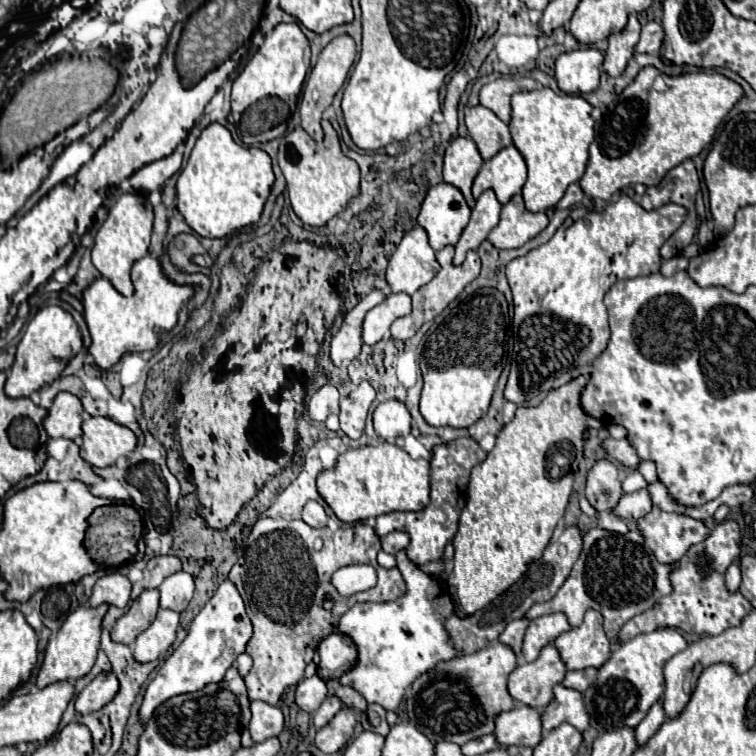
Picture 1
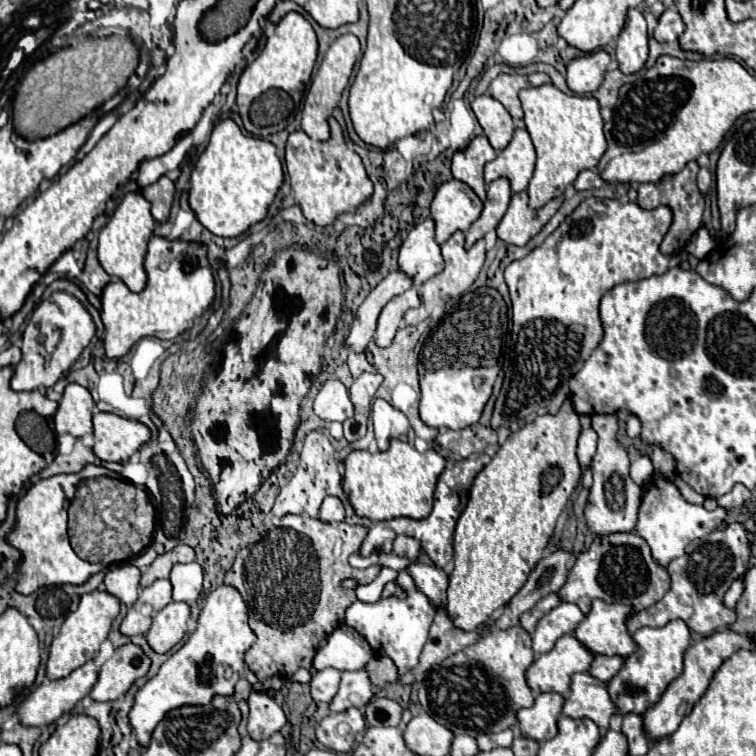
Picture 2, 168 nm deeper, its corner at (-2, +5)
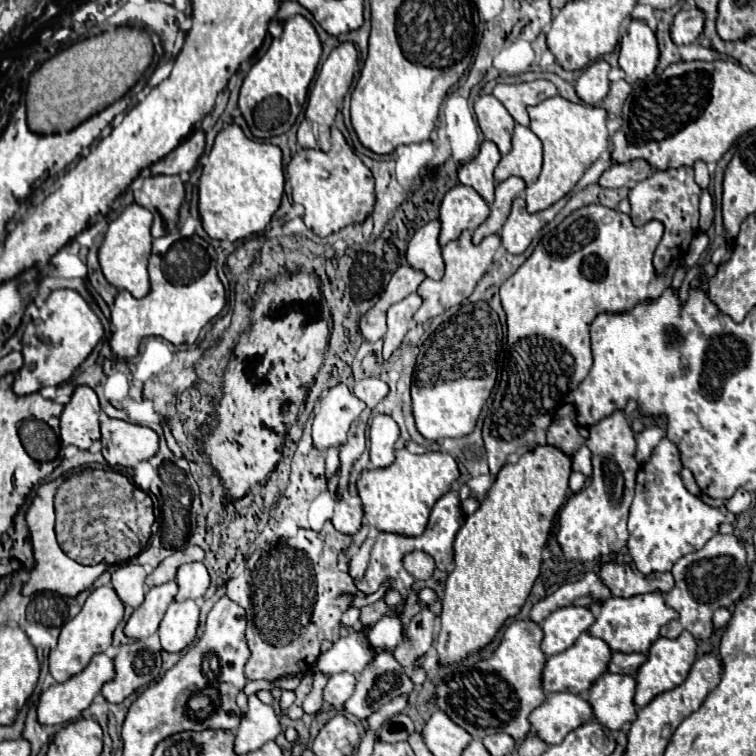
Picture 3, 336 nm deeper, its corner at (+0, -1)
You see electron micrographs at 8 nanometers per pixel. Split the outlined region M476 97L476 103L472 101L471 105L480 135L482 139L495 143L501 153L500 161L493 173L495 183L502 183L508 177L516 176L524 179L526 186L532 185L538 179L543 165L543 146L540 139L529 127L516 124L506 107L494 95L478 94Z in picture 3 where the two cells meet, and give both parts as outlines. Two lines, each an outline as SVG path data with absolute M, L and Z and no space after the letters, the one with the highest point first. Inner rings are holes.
M476 95L476 103L472 101L472 112L477 120L477 126L479 126L480 135L482 139L492 141L498 147L501 155L506 155L511 150L511 140L516 126L516 121L512 118L512 115L508 113L508 110L494 95Z
M516 124L511 140L511 150L501 155L493 177L502 183L508 177L521 177L526 186L536 182L543 165L543 146L529 127Z

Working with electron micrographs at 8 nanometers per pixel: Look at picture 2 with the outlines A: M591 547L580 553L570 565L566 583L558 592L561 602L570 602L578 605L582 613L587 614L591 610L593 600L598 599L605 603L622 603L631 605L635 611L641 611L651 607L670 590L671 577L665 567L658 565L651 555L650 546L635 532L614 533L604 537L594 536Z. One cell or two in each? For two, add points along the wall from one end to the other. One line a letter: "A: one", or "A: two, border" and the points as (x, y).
A: one

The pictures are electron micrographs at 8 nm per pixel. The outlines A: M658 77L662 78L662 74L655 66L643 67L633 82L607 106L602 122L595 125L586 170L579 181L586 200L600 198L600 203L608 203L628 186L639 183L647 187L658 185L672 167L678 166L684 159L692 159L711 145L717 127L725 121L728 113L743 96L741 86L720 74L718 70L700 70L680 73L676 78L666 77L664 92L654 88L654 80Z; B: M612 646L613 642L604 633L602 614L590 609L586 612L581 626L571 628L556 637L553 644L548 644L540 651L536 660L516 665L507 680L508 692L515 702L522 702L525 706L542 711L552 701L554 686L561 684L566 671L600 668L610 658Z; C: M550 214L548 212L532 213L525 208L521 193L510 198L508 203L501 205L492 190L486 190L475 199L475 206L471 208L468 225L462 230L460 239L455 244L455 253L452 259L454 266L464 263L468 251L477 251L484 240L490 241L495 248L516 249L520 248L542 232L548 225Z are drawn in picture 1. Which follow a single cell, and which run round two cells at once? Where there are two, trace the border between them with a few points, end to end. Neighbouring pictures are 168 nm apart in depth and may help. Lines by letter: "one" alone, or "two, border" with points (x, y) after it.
A: one
B: two, border (553, 644), (559, 657), (567, 670)
C: two, border (501, 205), (499, 219), (487, 234), (487, 238)

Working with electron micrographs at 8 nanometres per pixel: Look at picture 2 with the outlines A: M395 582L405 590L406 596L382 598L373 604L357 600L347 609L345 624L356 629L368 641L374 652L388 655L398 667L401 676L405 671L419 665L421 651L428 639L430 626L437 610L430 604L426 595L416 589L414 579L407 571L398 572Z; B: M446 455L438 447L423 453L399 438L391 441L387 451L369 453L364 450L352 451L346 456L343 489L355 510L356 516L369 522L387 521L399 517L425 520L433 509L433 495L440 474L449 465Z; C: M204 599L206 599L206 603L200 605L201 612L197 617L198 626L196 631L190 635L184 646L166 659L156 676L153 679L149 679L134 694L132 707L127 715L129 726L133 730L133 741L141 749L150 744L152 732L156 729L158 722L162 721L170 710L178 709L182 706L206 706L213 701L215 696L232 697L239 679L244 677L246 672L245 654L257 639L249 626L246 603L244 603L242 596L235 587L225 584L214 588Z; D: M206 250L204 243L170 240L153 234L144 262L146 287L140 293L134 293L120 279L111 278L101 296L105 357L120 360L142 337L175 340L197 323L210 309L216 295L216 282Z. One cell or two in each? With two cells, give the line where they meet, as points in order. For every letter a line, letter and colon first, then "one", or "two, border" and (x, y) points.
A: one
B: one
C: one
D: one

